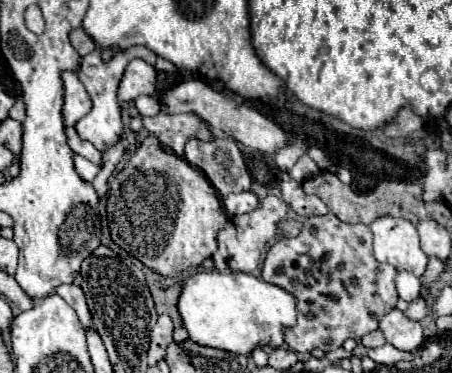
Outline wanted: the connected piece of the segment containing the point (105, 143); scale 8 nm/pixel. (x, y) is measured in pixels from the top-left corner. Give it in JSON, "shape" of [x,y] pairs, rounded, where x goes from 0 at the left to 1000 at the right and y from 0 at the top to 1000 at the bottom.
{"shape":[[[296,121],[296,126],[283,126],[283,131],[257,131],[243,158],[230,158],[226,131],[212,126],[204,142],[195,142],[181,158],[181,174],[173,185],[173,206],[186,223],[195,255],[204,265],[204,298],[190,314],[181,314],[181,324],[173,324],[168,351],[181,373],[199,378],[212,399],[239,399],[243,389],[252,389],[261,362],[274,346],[270,308],[265,308],[265,282],[261,282],[261,265],[257,265],[257,239],[261,239],[261,223],[270,212],[274,180],[283,174],[283,164],[292,164],[301,153],[314,153],[332,174],[345,169],[345,147],[327,126],[314,126],[314,121]]]}

